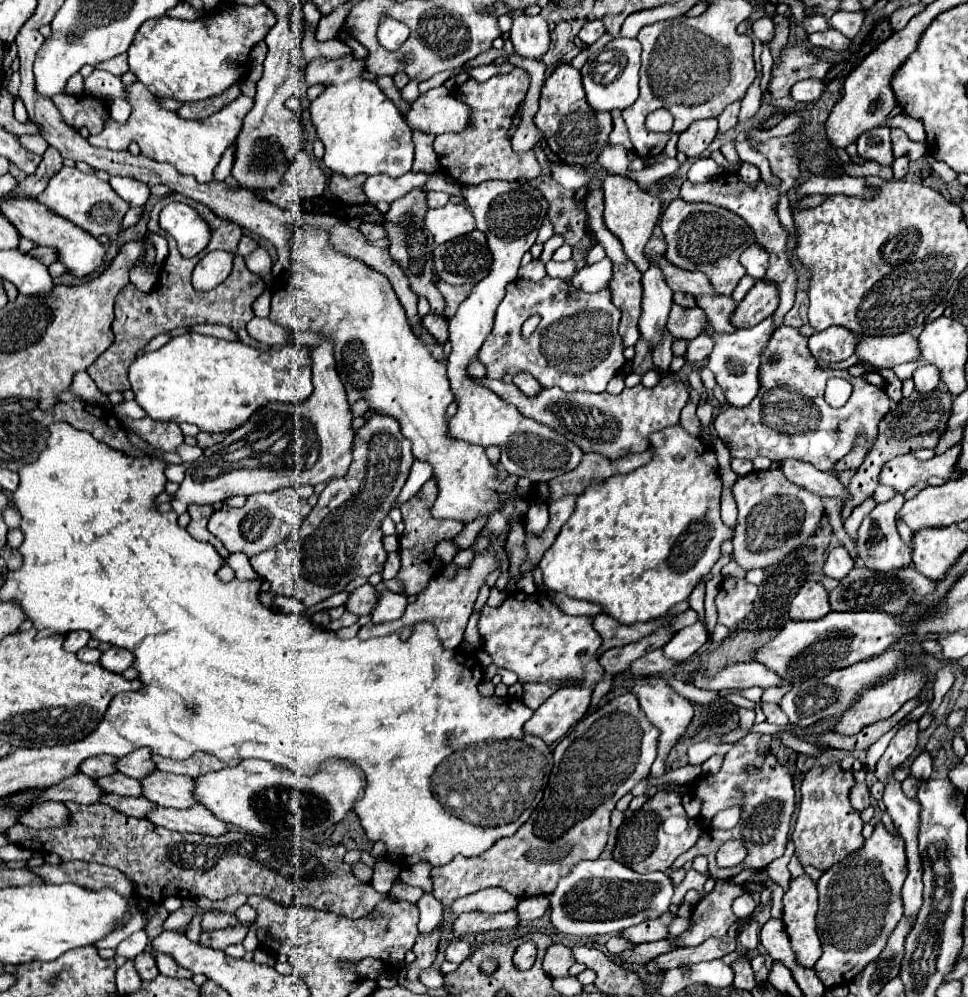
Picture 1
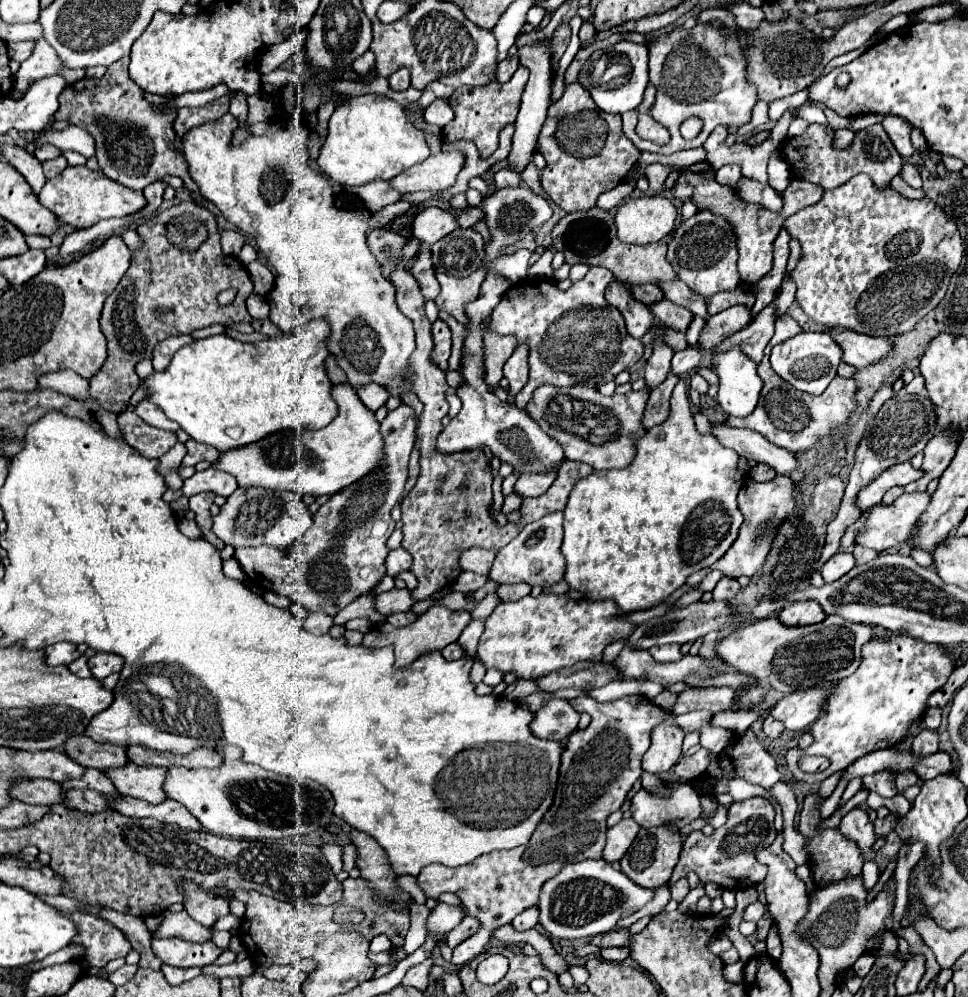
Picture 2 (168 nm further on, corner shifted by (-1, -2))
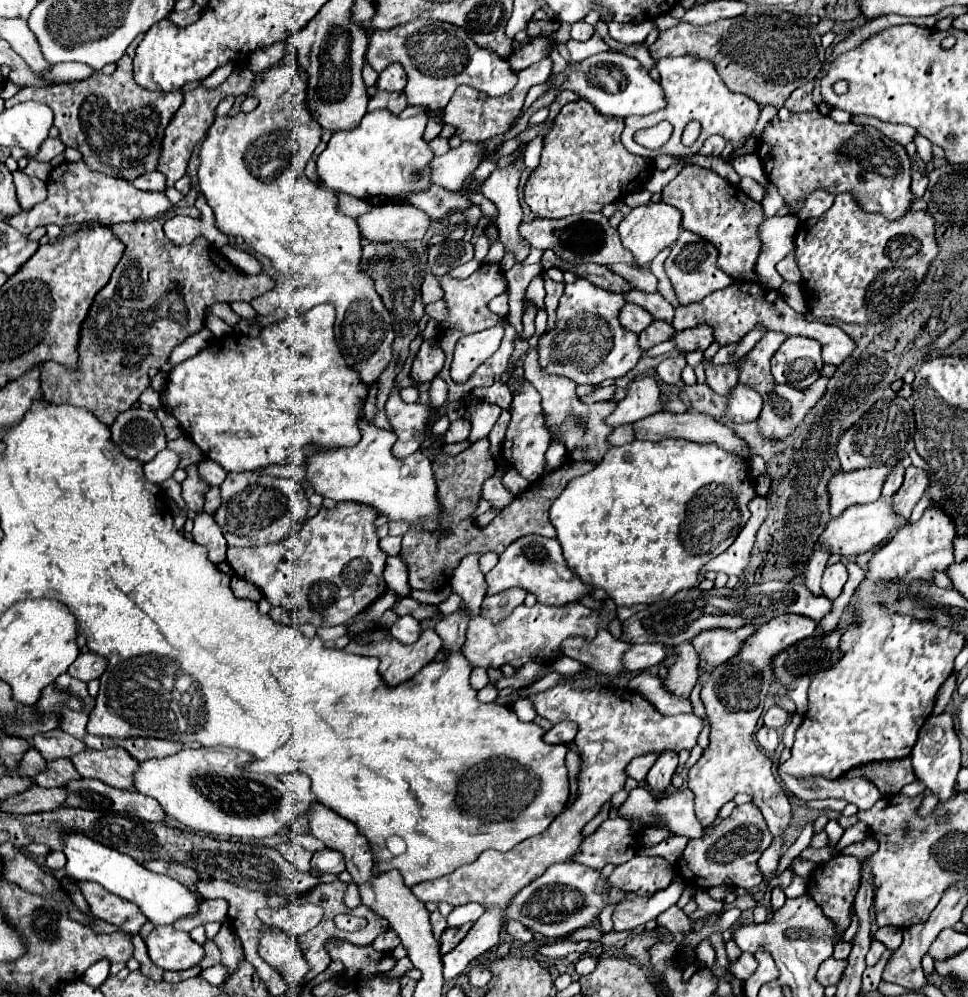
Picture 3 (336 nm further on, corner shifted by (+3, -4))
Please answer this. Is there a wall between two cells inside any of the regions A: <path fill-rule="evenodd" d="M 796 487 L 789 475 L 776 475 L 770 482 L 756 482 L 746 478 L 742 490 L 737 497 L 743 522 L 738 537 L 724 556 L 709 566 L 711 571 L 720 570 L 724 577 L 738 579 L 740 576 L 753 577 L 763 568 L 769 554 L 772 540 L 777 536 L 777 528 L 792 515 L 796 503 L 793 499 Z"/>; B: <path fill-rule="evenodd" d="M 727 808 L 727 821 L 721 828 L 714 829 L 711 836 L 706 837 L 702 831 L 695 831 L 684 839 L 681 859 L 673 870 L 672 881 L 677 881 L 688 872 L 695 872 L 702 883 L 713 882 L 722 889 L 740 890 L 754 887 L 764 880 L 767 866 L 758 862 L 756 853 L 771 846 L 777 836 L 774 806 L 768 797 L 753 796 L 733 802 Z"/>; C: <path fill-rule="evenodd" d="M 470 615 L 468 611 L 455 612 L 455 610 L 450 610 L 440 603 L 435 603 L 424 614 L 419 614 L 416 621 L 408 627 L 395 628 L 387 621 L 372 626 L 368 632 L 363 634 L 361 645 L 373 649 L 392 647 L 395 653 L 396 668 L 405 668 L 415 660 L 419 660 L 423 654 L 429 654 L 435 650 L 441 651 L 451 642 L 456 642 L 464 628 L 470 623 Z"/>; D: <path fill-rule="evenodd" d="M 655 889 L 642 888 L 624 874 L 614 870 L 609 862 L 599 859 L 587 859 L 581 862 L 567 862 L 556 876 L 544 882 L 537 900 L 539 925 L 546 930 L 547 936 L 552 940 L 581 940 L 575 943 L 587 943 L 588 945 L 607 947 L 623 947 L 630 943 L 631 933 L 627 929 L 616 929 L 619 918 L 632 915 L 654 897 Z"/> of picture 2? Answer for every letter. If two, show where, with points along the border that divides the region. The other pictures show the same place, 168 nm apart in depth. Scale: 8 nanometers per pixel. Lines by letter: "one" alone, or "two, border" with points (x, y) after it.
A: one
B: one
C: one
D: two, border (615, 929), (591, 936), (586, 942)

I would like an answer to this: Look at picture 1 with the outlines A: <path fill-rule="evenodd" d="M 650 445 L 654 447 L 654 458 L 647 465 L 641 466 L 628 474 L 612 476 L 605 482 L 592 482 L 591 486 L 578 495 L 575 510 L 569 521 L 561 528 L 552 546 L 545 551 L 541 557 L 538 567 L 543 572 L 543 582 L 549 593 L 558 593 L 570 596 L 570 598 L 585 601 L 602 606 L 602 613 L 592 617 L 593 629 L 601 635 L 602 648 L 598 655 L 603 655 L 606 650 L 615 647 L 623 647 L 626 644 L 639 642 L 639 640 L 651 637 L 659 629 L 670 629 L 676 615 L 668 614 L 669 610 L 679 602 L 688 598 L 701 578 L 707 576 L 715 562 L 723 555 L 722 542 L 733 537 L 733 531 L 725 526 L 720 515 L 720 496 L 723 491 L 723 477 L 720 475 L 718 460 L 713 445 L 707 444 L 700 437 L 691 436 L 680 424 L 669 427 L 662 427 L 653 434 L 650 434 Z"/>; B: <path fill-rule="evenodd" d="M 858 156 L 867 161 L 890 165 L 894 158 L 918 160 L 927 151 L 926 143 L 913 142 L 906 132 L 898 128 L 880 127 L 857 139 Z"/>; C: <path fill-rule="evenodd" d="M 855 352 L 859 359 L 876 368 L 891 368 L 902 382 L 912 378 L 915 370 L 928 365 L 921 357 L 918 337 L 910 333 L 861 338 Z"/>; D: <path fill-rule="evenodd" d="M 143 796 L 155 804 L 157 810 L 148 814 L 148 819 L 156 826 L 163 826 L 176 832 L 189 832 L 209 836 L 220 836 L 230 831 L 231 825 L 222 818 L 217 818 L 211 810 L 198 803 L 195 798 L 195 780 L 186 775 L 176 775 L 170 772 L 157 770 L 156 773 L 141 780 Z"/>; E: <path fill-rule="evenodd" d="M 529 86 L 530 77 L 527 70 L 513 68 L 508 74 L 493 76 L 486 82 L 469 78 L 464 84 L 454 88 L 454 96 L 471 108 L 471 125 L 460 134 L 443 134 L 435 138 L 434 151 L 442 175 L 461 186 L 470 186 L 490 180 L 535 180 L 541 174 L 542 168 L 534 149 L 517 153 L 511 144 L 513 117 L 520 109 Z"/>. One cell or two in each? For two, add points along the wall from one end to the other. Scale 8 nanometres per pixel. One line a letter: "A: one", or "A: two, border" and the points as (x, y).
A: two, border (602, 613), (625, 625), (631, 625), (636, 621), (653, 620), (667, 614)
B: two, border (891, 129), (890, 139), (894, 157)
C: two, border (920, 357), (913, 361), (904, 361), (891, 368)
D: two, border (198, 803), (185, 808), (158, 807)
E: one

